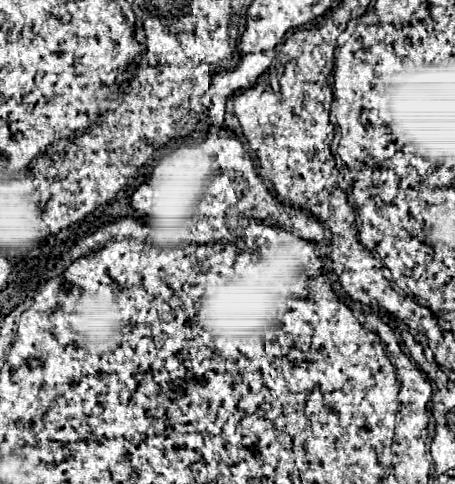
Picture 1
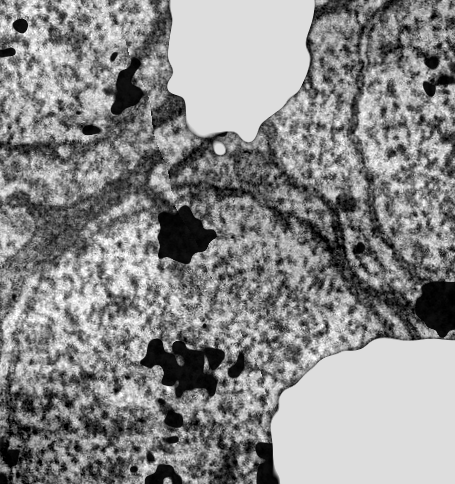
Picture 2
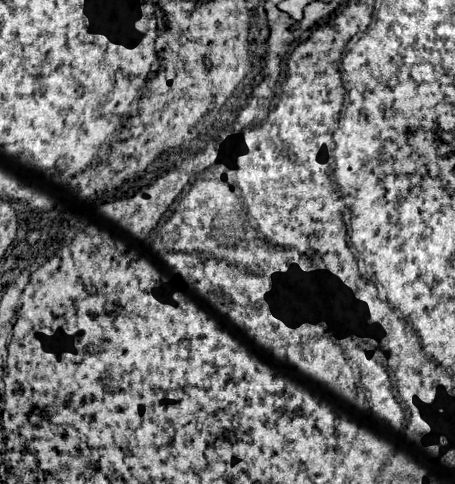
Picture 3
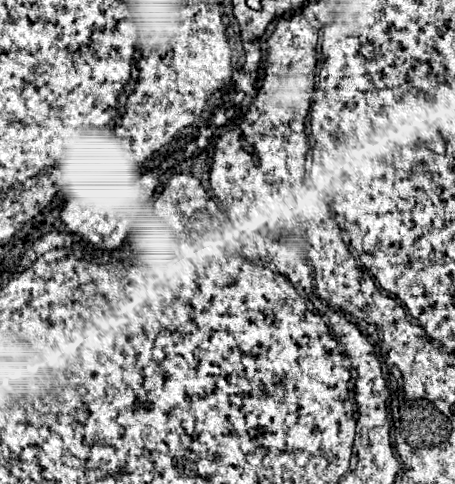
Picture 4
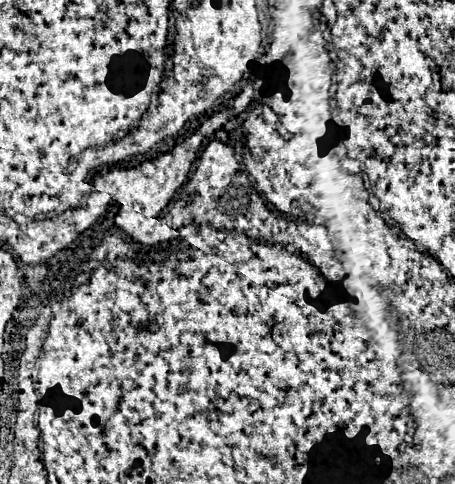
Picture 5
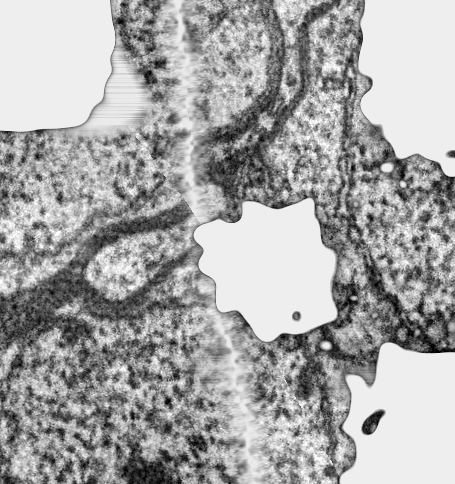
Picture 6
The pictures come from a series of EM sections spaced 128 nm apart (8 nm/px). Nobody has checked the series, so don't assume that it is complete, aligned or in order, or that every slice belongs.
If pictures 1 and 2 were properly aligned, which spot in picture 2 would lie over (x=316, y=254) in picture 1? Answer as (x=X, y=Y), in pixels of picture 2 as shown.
(x=330, y=240)

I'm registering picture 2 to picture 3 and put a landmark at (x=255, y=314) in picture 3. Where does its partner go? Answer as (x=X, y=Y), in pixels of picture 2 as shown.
(x=275, y=259)

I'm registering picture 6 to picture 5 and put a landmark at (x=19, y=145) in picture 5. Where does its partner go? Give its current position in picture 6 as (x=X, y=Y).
(x=32, y=194)

